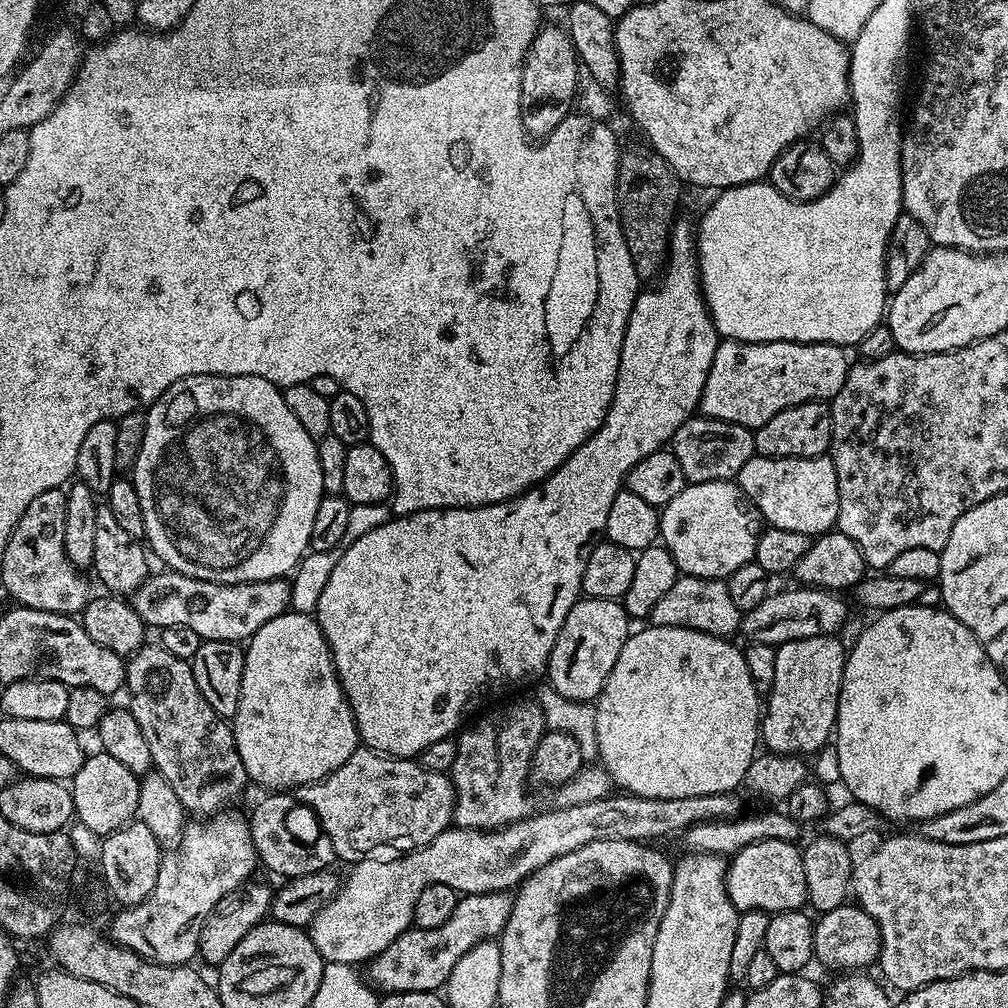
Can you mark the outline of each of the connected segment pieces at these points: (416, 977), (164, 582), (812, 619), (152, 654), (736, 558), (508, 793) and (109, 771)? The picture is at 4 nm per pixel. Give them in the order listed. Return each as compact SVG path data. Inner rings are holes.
M508 892L461 895L454 906L454 914L450 914L450 918L446 918L446 922L442 922L440 928L413 926L398 938L394 938L394 942L390 942L390 946L386 946L386 950L378 953L367 965L369 978L377 984L375 987L384 994L390 992L436 992L443 989L448 983L458 958L462 958L462 954L466 954L466 950L470 950L476 944L481 944L483 940L499 937L500 931L510 918L512 902L513 897Z
M171 570L153 571L138 586L136 592L131 593L130 603L137 611L138 618L149 629L159 630L166 626L187 626L199 634L201 641L205 640L235 640L247 642L252 635L270 618L278 618L278 614L289 611L291 605L291 586L287 579L277 578L275 580L263 580L262 582L246 582L245 584L219 584L218 582L206 582L202 578L190 578L181 572Z
M807 586L791 587L785 592L773 591L762 602L758 602L754 610L741 615L740 632L745 636L745 641L779 646L798 638L831 636L839 633L850 618L848 604L840 597L843 595L839 591Z
M145 642L142 647L133 652L126 660L126 693L128 692L127 707L134 714L134 722L138 722L138 726L142 729L142 735L146 737L146 742L150 746L150 754L152 755L152 768L162 774L162 778L166 778L166 782L170 782L174 794L178 794L178 802L182 802L185 813L194 815L196 818L207 818L215 816L217 812L225 811L240 795L244 792L244 787L249 787L250 781L246 770L242 766L242 758L236 749L234 742L234 734L232 733L232 725L225 717L217 716L215 710L210 706L210 702L206 702L206 698L202 698L202 690L198 690L198 682L194 682L194 674L192 673L191 663L182 658L174 658L174 654L170 654L170 650L166 650L159 642Z
M715 480L688 484L660 512L660 534L677 569L685 576L724 580L738 566L755 561L760 533L766 527L760 511L748 503L739 483Z
M539 699L516 700L513 704L504 704L470 724L455 737L456 757L450 773L452 787L456 789L456 805L452 811L455 827L495 830L512 824L515 820L523 820L533 811L532 800L528 797L532 759L534 750L546 731Z
M96 750L93 756L92 753L85 755L78 774L74 774L70 781L75 819L88 826L99 838L108 836L124 824L137 819L140 782L141 777L126 770L122 762L110 758L110 754L103 750Z

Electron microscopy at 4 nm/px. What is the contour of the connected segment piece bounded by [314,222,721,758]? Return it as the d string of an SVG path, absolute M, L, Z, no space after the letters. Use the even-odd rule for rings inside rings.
M673 223L668 238L668 250L671 255L667 257L659 273L660 285L657 288L645 287L636 297L632 307L632 313L624 331L614 394L608 412L600 423L600 429L586 442L582 442L582 446L578 446L578 450L574 450L558 466L556 472L552 472L539 484L519 496L511 500L499 501L497 504L482 505L477 508L435 508L411 512L408 516L396 516L386 521L384 525L363 534L357 541L349 543L339 553L337 565L334 566L326 586L323 587L322 596L318 598L314 615L324 632L328 648L332 651L336 676L340 680L344 696L348 699L348 705L354 714L354 722L360 731L363 747L371 748L372 751L385 756L419 757L420 753L426 750L426 746L434 746L434 742L449 739L465 723L464 711L467 710L468 704L474 703L479 696L488 696L491 692L504 692L507 688L528 684L539 676L541 679L547 673L550 650L554 650L558 630L562 630L562 622L566 622L566 614L570 614L577 600L581 599L582 574L586 570L586 562L590 558L594 545L604 536L606 518L610 515L610 505L625 487L629 470L638 466L642 458L661 451L671 441L678 426L692 419L699 409L706 374L710 374L710 362L714 358L714 350L721 341L716 328L712 325L712 317L708 314L708 306L700 291L700 270L696 263L696 233L693 225Z

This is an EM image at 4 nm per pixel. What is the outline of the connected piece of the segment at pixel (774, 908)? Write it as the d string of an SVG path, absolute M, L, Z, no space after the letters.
M790 840L754 842L731 857L724 881L737 912L798 912L808 904L804 857L796 847Z

